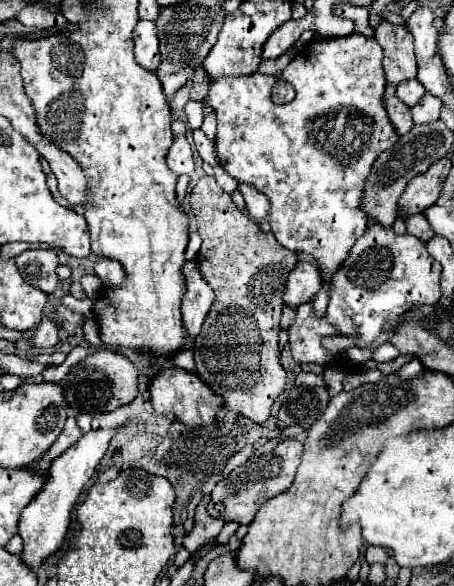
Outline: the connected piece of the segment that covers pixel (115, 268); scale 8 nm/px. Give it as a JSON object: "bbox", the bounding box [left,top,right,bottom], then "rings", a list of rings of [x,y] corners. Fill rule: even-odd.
{"bbox":[94,258,126,286],"rings":[[[101,258],[100,262],[96,262],[94,272],[104,286],[120,286],[126,276],[122,264],[110,258]]]}

